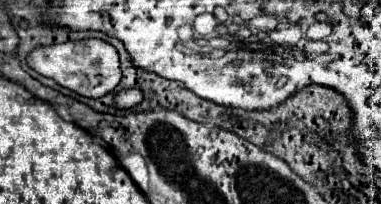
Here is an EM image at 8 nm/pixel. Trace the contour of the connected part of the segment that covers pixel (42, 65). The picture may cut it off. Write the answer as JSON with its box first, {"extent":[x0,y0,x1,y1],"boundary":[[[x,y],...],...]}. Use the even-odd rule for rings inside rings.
{"extent":[27,40,121,98],"boundary":[[[81,40],[81,42],[65,42],[65,44],[53,44],[53,46],[41,46],[35,48],[31,54],[27,54],[27,64],[37,74],[55,80],[59,86],[73,90],[87,98],[101,98],[117,88],[121,80],[119,70],[119,56],[115,48],[103,40]]]}

